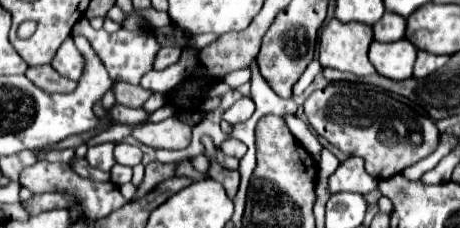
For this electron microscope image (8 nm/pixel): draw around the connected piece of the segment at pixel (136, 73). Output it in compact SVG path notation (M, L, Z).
M85 17L75 23L75 31L73 33L81 33L81 35L85 35L91 41L91 47L97 51L97 55L101 57L101 61L107 67L107 71L111 71L113 79L121 79L121 81L139 85L141 75L145 75L145 71L153 69L153 57L159 51L159 43L157 43L153 33L149 33L149 31L147 33L129 33L125 29L119 29L117 33L109 35L105 29L95 31L91 25L89 27L83 27L83 25L89 25L89 21Z

